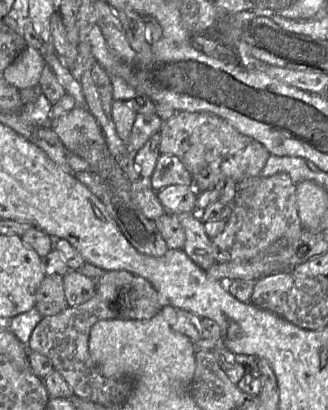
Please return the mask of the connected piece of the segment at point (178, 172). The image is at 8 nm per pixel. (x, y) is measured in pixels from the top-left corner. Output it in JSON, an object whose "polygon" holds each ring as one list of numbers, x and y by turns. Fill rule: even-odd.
{"polygon":[[161,153,147,184,158,192,170,185,192,186,193,181,191,174,178,157]]}

